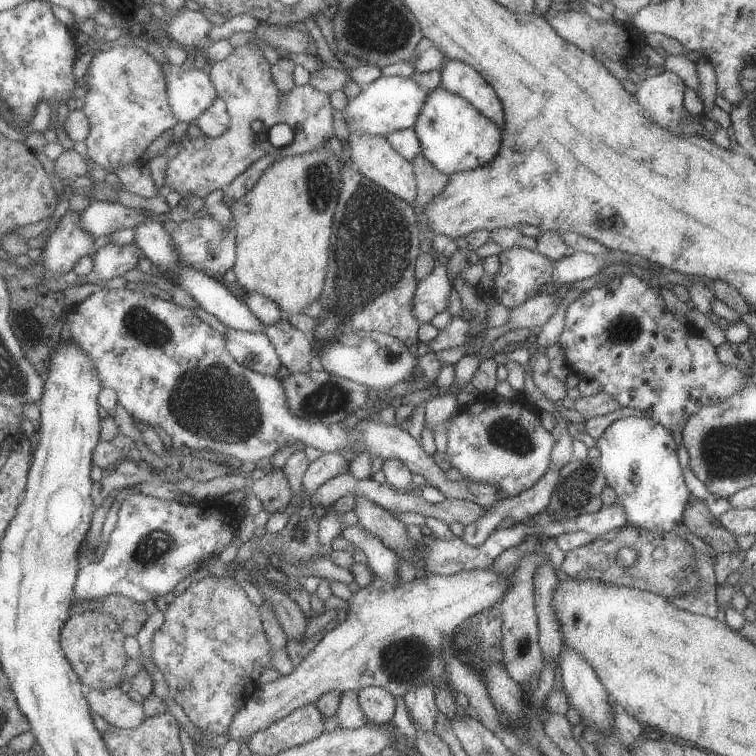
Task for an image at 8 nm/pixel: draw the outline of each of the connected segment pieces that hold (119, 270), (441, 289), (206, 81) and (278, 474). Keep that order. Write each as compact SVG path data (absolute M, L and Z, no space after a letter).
M116 243L102 246L98 256L94 257L94 271L101 280L110 280L124 276L136 267L140 267L141 257L147 257L144 250L136 243L119 246Z
M442 264L436 267L434 274L421 280L414 300L414 314L422 324L432 322L440 312L449 308L451 286L452 281Z
M172 62L164 65L164 68L169 81L171 102L180 122L199 120L220 98L208 70L186 70Z
M284 468L274 470L266 478L255 482L250 491L263 502L265 516L288 510L295 497L292 483Z

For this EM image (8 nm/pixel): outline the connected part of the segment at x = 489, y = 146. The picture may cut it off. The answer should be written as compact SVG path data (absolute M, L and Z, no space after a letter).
M444 87L431 92L418 118L416 129L423 142L426 156L448 176L492 163L500 154L501 144L504 142L504 132L494 121L478 112L469 101Z

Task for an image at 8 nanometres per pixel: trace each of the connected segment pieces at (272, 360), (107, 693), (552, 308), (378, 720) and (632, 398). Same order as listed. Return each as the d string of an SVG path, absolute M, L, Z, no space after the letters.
M229 328L226 332L230 350L246 365L265 375L275 375L284 368L284 362L268 333L253 333Z
M121 687L108 690L87 689L93 712L104 716L114 726L135 729L146 722L144 703L136 702Z
M537 294L534 298L530 298L514 308L510 312L508 320L508 328L518 330L518 328L533 329L536 326L543 327L550 317L556 312L559 305L554 302L554 294Z
M368 687L359 692L361 705L369 718L369 724L386 725L393 722L398 708L398 698L387 688Z
M635 275L614 277L608 284L582 292L565 311L565 322L559 336L568 368L610 394L626 408L646 412L653 422L666 426L670 432L680 428L687 417L700 410L700 406L712 406L732 398L750 382L750 368L724 365L716 348L704 335L694 336L666 307L659 286L651 285Z

